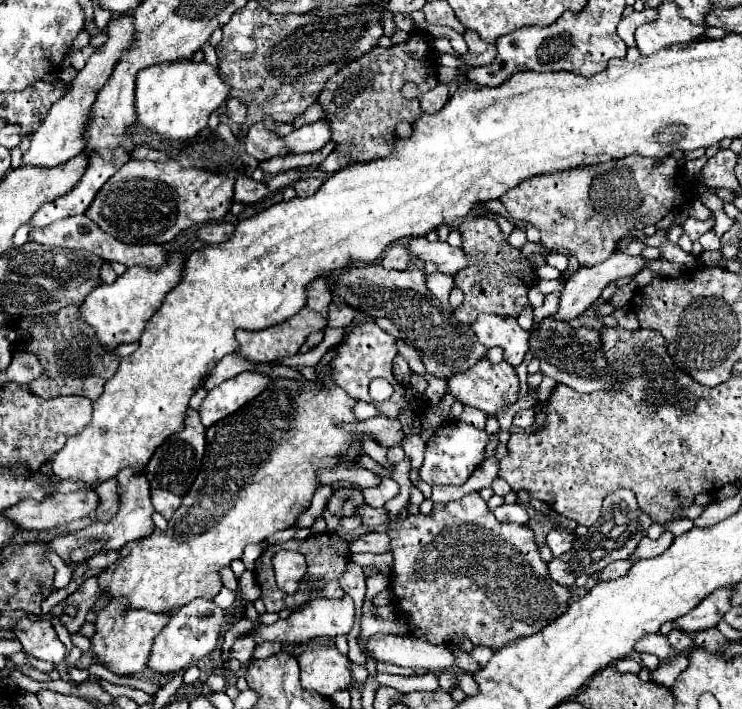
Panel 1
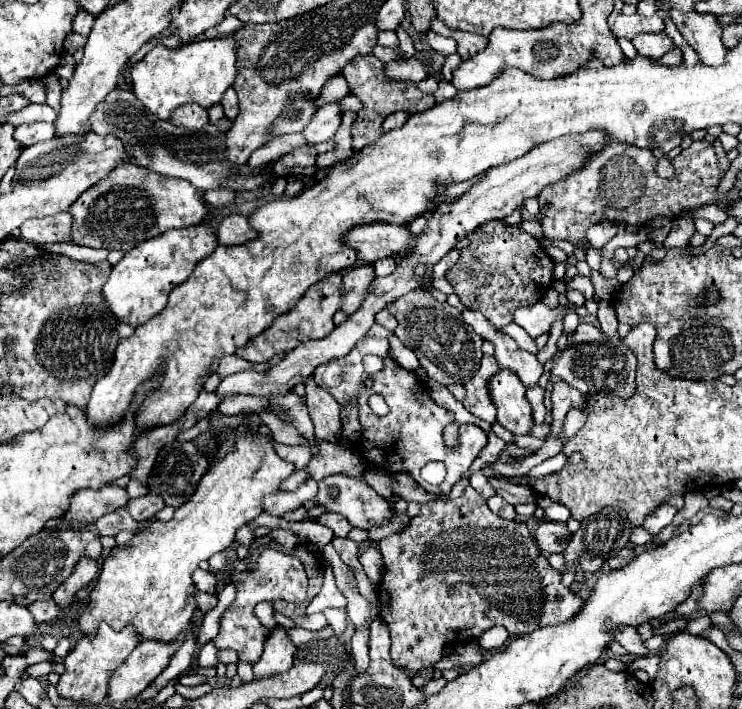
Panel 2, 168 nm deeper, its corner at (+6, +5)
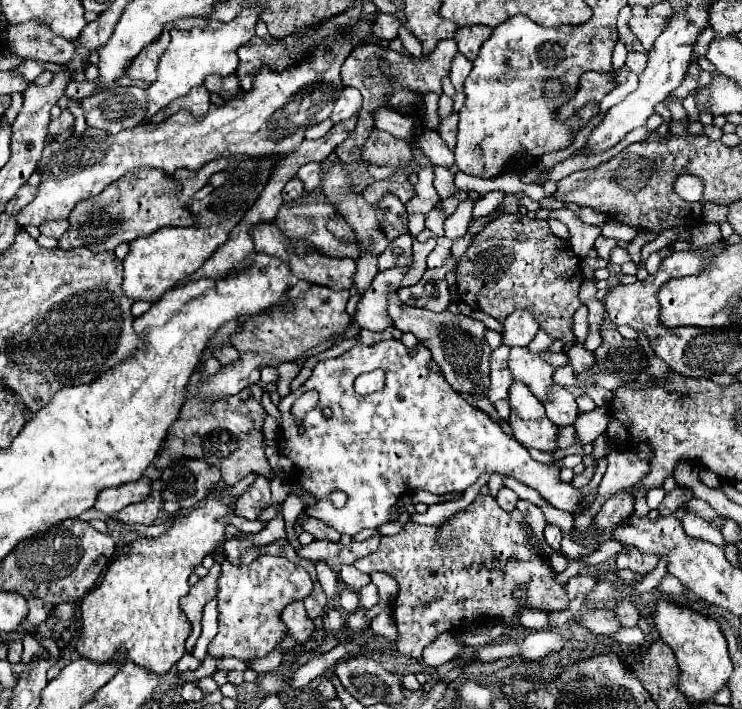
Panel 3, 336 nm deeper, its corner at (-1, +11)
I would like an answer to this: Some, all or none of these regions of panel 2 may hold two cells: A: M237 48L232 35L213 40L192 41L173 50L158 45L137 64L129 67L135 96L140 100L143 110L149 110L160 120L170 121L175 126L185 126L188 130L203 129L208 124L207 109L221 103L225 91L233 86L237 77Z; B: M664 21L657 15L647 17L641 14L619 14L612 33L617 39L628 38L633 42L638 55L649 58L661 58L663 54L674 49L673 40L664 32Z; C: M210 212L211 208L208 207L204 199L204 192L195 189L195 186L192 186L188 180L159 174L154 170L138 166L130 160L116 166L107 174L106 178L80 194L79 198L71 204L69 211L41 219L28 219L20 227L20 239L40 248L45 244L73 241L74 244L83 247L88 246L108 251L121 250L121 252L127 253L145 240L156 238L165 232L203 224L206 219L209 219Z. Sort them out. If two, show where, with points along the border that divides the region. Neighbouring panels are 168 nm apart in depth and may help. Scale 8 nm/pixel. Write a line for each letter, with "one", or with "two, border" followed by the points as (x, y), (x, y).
A: two, border (206, 110), (196, 103), (185, 103), (180, 105), (171, 114), (170, 120)
B: two, border (663, 31), (639, 32), (631, 40)
C: two, border (70, 211), (72, 226), (73, 240)

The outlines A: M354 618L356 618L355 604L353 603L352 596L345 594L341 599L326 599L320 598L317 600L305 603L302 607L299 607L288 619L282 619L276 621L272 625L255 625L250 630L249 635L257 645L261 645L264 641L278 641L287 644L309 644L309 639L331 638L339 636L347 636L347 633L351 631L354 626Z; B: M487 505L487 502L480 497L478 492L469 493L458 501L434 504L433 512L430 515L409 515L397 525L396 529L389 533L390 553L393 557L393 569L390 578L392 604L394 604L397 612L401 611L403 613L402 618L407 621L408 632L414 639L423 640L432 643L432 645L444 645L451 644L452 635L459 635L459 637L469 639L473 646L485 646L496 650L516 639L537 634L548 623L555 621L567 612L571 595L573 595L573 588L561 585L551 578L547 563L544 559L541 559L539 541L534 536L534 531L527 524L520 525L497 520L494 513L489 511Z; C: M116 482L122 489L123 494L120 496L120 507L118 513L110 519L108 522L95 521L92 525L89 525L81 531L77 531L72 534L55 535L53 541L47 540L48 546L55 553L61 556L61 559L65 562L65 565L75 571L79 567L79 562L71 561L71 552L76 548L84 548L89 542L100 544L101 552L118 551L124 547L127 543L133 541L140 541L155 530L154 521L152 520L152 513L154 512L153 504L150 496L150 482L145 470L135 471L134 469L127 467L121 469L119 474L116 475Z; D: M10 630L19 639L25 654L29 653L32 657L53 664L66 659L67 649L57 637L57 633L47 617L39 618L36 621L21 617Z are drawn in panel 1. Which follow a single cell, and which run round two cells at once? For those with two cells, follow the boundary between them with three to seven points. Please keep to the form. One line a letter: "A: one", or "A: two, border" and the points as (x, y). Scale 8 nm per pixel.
A: one
B: one
C: one
D: one

